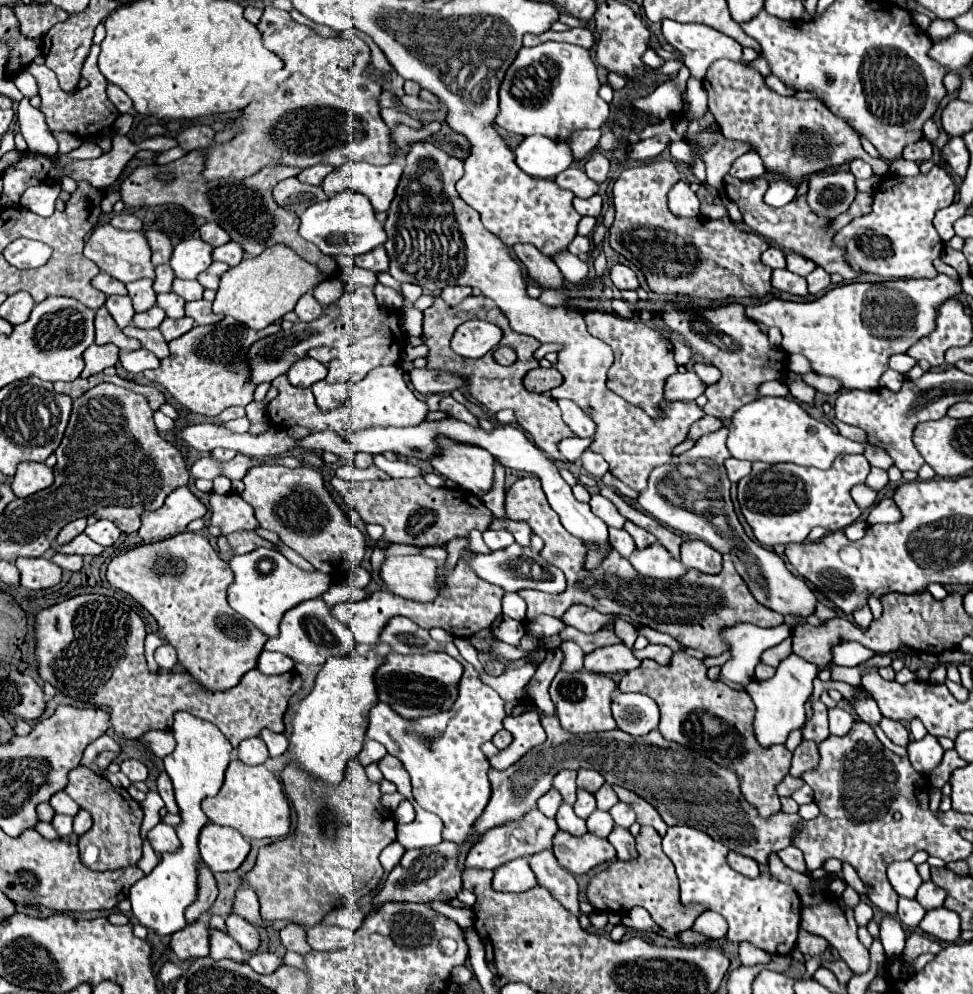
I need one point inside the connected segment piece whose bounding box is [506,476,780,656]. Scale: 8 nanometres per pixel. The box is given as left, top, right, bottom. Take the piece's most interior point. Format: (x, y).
(692, 610)

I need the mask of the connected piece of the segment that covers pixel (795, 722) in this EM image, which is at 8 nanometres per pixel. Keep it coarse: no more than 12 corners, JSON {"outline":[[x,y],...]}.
{"outline":[[786,656],[774,678],[752,680],[754,732],[766,748],[804,724],[822,668]]}

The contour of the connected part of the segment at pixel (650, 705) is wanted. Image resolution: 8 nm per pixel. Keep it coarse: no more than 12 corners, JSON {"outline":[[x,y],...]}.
{"outline":[[612,692],[620,730],[642,736],[658,728],[658,706],[646,694]]}

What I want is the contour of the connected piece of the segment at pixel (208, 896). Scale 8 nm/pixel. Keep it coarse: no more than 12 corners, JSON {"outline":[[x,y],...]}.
{"outline":[[200,862],[200,890],[196,902],[186,910],[194,922],[218,896],[212,872]]}

